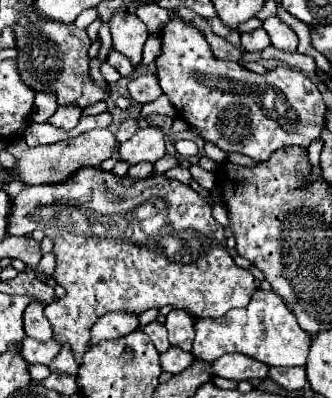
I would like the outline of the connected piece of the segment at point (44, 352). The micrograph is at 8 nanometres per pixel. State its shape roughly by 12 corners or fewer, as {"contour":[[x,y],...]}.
{"contour":[[24,337],[20,353],[28,363],[48,365],[60,345]]}

